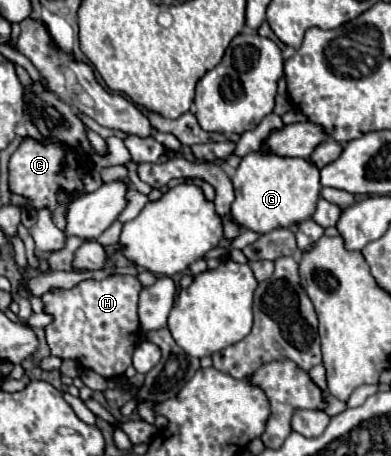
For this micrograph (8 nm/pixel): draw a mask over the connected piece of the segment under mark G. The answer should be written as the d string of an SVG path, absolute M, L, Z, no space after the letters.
M260 151L250 153L246 157L242 157L236 175L232 177L232 185L234 185L234 203L232 203L232 217L246 229L254 231L254 233L268 233L274 231L278 227L292 227L298 225L300 221L306 221L312 217L314 209L316 209L316 201L320 195L320 171L318 167L308 161L308 159L300 159L300 157L278 157L278 155L264 155Z

